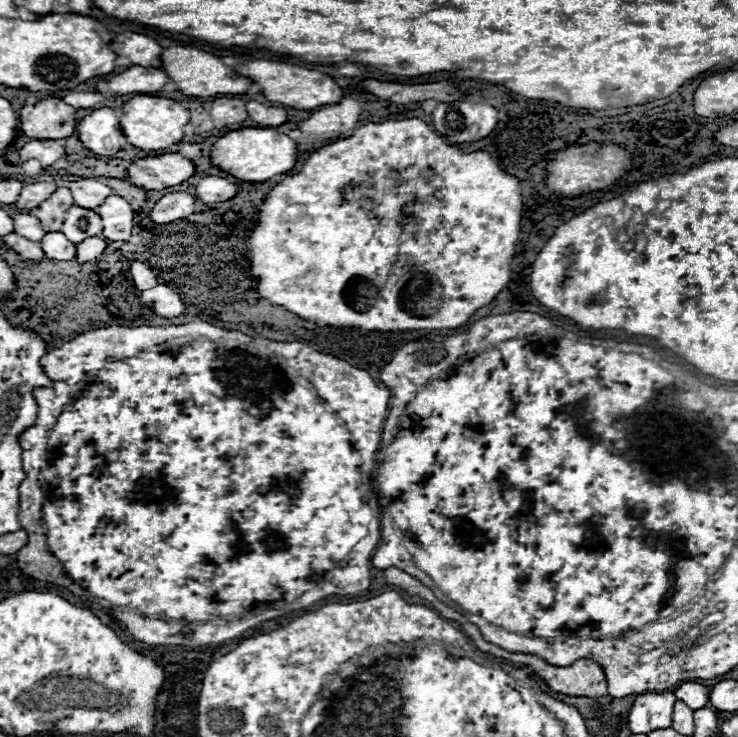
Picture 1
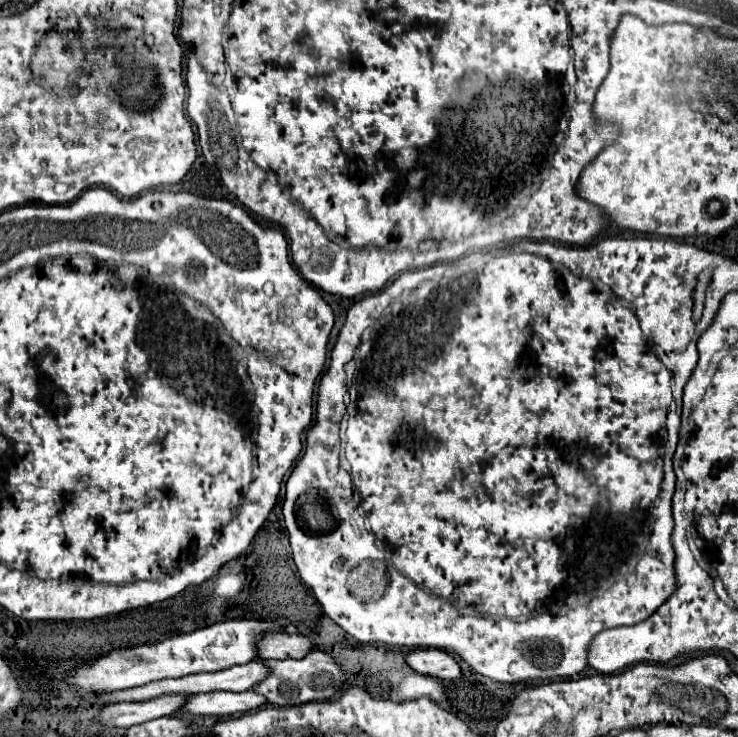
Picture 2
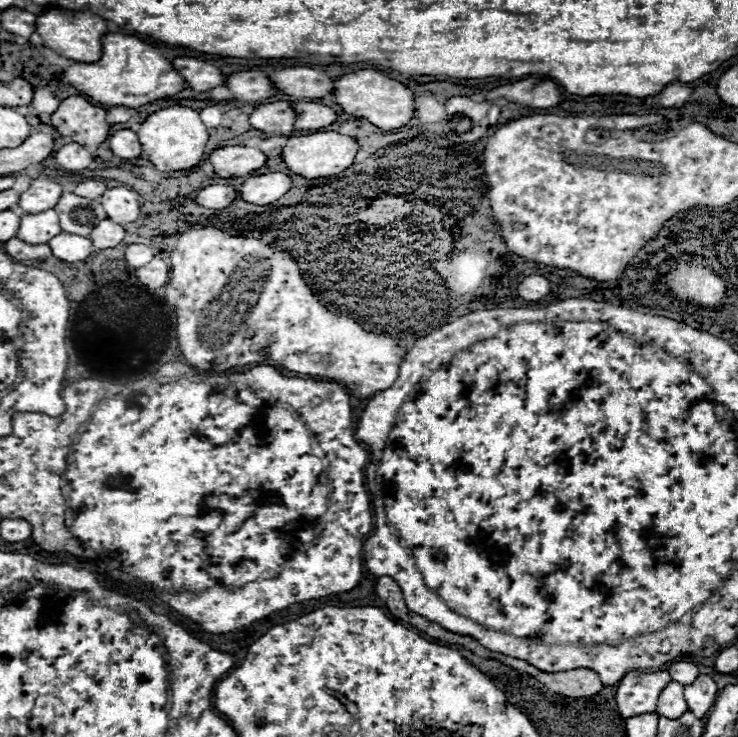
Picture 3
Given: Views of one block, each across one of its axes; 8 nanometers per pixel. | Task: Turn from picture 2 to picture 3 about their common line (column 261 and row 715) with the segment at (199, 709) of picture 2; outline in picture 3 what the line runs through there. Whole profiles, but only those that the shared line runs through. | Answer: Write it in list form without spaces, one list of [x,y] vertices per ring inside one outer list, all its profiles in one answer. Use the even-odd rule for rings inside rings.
[[[700,674],[700,678],[696,678],[692,686],[684,688],[688,710],[700,720],[710,712],[714,700],[716,700],[716,694],[718,694],[716,682],[708,674]]]

